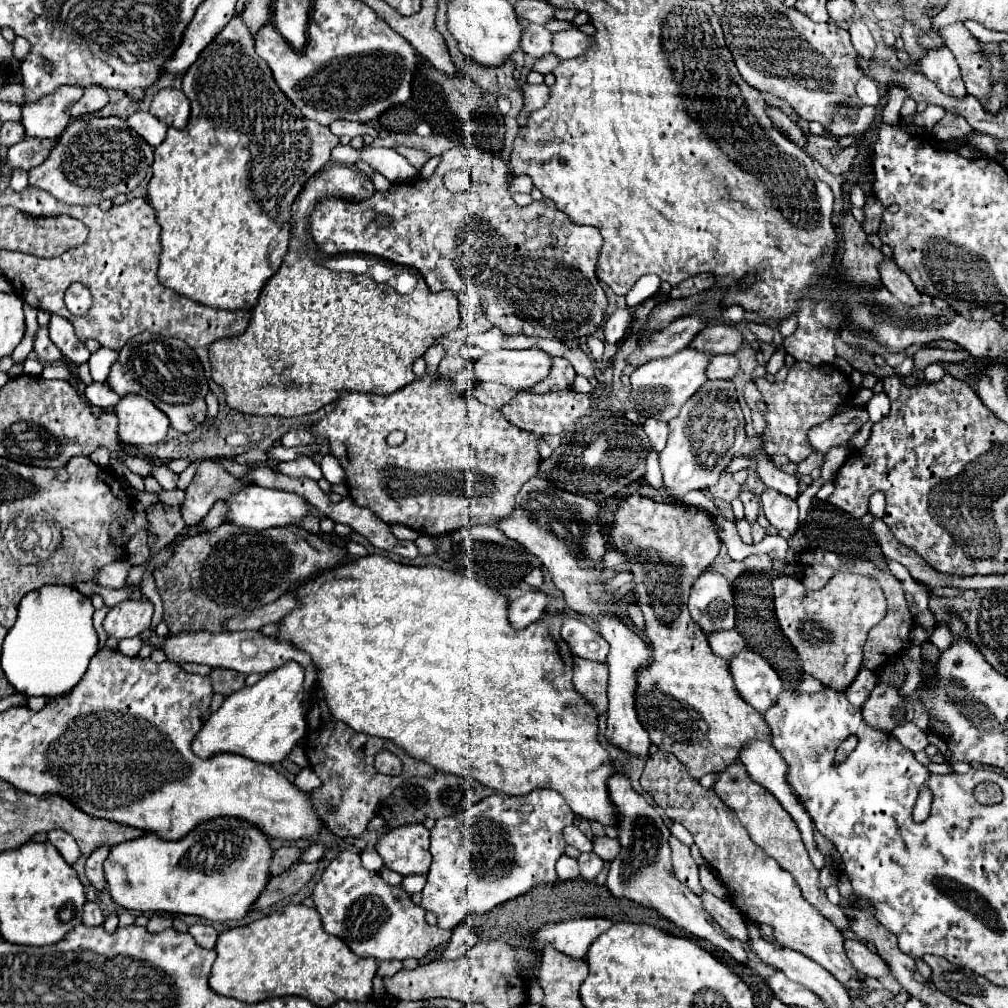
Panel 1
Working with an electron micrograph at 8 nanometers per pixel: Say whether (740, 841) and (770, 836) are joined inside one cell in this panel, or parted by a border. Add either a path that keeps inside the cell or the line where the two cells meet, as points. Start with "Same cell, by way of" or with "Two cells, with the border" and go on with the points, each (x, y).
Two cells, with the border (712, 788), (719, 796), (719, 799), (735, 811), (751, 839), (767, 855), (776, 859), (785, 871), (793, 875), (801, 888), (803, 897), (811, 905)

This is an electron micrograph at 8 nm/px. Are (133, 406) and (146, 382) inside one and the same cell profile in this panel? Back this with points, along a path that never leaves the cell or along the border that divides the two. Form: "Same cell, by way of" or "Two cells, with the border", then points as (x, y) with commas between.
Two cells, with the border (120, 397), (124, 397), (129, 393), (145, 397), (157, 409), (165, 413), (169, 418), (170, 427)

